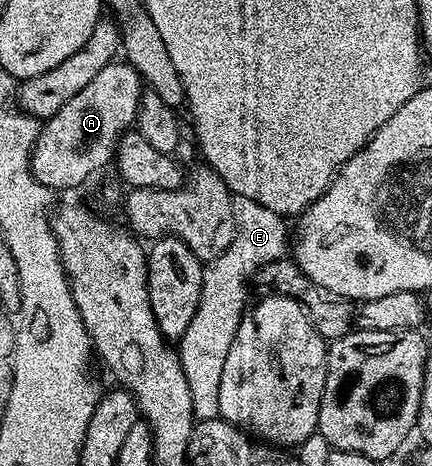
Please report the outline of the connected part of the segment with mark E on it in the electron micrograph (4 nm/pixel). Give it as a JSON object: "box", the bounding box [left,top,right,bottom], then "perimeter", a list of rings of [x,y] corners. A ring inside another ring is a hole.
{"box":[177,195,289,420],"perimeter":[[[234,195],[231,203],[235,217],[235,235],[226,252],[204,265],[197,312],[177,342],[185,380],[189,380],[189,394],[193,396],[195,417],[199,420],[219,417],[221,371],[225,368],[229,348],[233,348],[233,336],[237,336],[237,328],[249,306],[247,286],[249,290],[249,283],[255,274],[267,264],[273,264],[278,258],[284,257],[289,250],[288,219],[284,215],[257,204],[257,200],[249,200],[249,196]]]}

